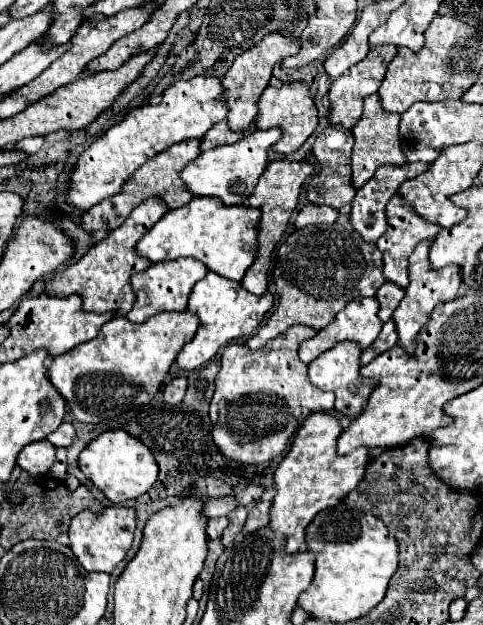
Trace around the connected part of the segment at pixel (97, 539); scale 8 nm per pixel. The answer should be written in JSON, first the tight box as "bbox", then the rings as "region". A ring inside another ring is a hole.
{"bbox":[69,506,135,574],"region":[[[109,506],[103,508],[99,514],[89,510],[79,512],[69,526],[69,548],[73,550],[79,564],[89,572],[107,572],[111,574],[113,568],[125,558],[127,550],[131,548],[135,532],[135,510],[131,506]]]}

